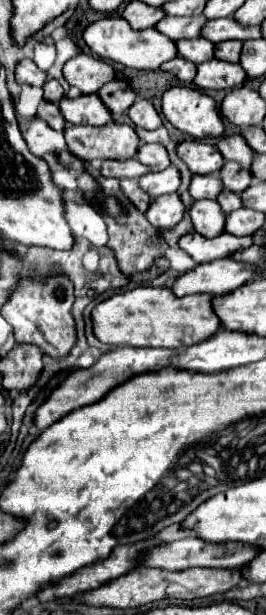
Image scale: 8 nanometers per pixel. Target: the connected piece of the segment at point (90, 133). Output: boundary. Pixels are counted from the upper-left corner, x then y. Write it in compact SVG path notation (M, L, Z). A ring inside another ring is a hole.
M116 122L98 128L66 124L64 138L68 152L80 160L128 160L138 152L138 136L134 128Z

